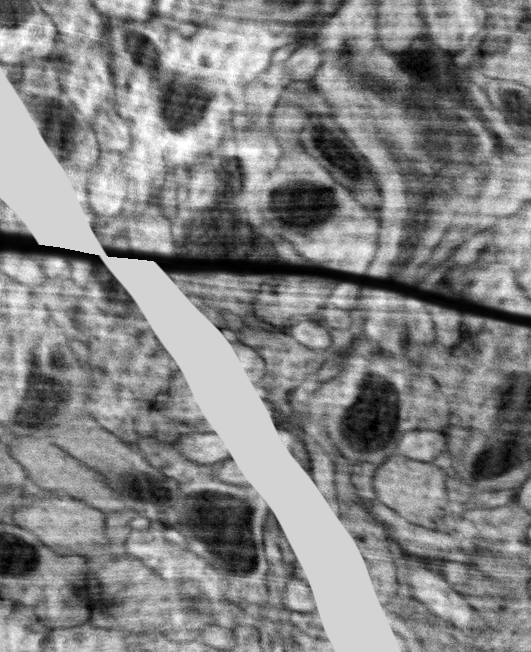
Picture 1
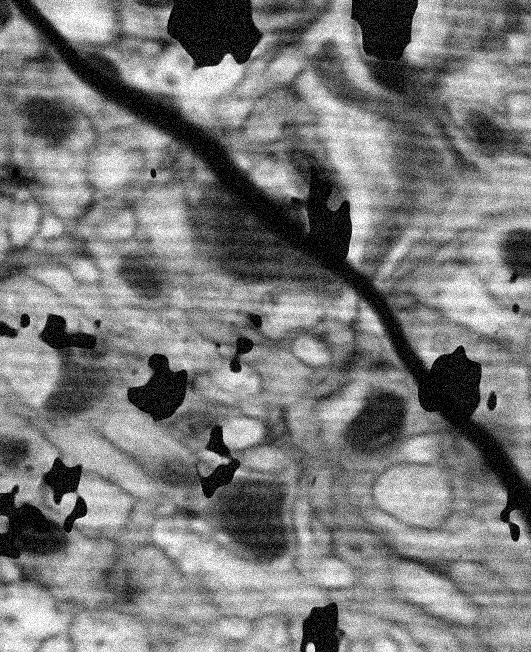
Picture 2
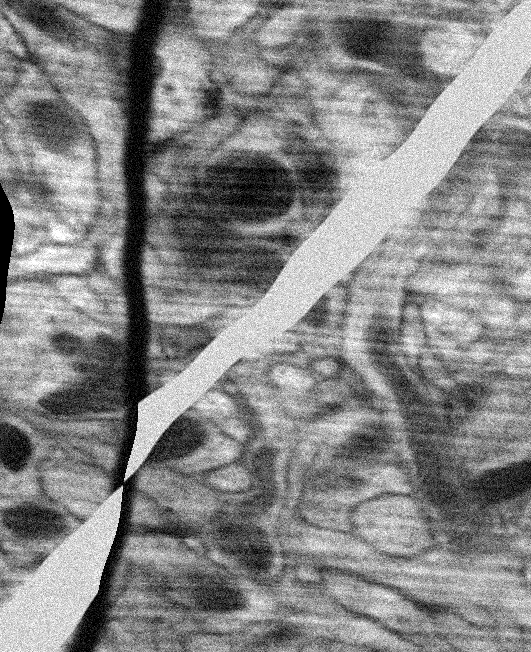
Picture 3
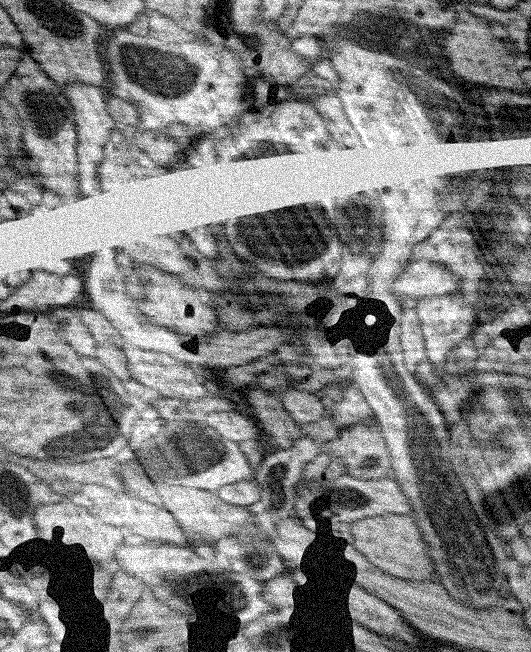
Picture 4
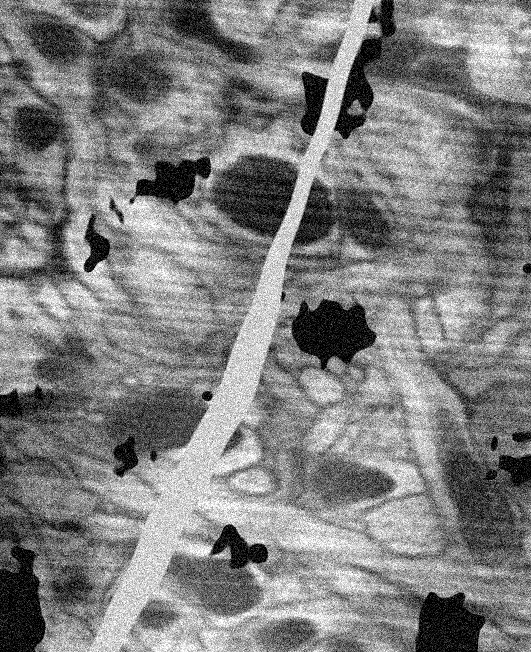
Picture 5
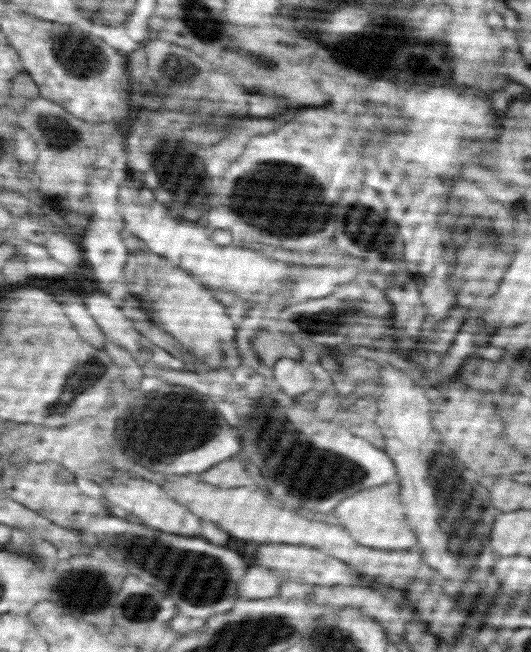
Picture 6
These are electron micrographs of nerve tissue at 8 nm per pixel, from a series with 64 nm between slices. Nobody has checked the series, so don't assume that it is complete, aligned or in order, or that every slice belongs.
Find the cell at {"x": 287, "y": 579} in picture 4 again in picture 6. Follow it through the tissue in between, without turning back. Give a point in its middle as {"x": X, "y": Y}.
{"x": 257, "y": 583}

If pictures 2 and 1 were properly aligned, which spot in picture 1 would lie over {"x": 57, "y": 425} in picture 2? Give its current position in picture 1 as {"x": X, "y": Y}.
{"x": 23, "y": 442}

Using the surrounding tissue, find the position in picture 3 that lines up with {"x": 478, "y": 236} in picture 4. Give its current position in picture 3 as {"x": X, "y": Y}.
{"x": 483, "y": 238}

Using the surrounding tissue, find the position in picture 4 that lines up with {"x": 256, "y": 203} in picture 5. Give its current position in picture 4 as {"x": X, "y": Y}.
{"x": 270, "y": 233}

